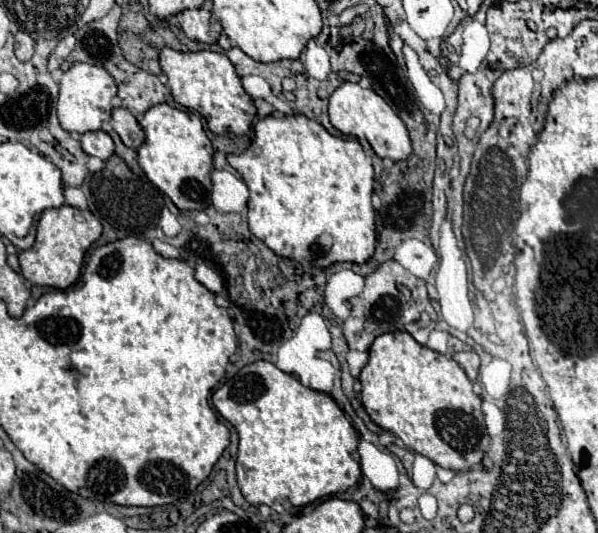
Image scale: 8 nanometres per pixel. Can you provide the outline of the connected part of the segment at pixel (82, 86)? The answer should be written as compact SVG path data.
M76 62L72 64L60 80L60 98L58 98L58 120L64 130L74 134L84 134L90 130L100 130L104 120L110 120L112 98L116 96L114 78L100 66Z

